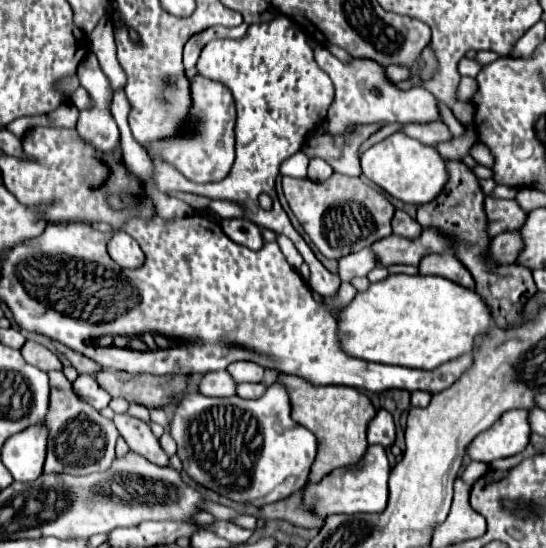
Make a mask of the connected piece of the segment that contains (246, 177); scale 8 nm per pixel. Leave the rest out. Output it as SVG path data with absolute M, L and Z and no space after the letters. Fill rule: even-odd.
M277 17L269 23L251 25L241 39L209 41L199 57L199 73L227 85L233 91L237 105L235 163L223 181L199 185L185 179L161 157L155 157L153 165L159 191L187 191L203 195L207 199L229 199L233 203L239 203L241 207L245 207L243 211L247 213L249 221L275 233L287 235L295 243L303 261L309 265L311 289L323 297L333 297L341 279L323 267L323 263L315 257L305 239L295 231L287 213L281 209L275 193L275 177L279 175L279 165L303 147L307 133L325 119L327 109L333 103L331 79L315 63L313 49L309 47L307 37L299 29L295 29L287 17ZM261 193L267 193L273 199L271 211L259 207L257 197Z

